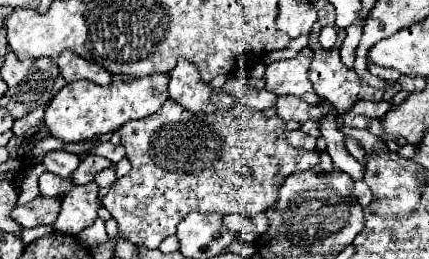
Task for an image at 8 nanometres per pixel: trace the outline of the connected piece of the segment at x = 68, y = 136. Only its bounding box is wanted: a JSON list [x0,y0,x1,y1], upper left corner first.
[45,74,169,142]

